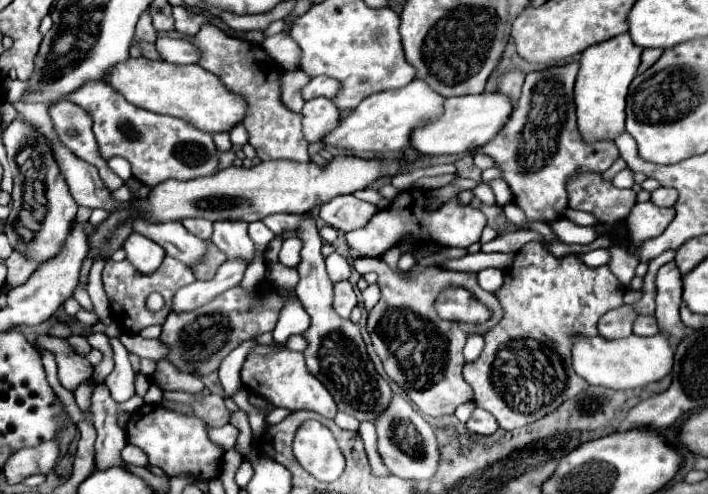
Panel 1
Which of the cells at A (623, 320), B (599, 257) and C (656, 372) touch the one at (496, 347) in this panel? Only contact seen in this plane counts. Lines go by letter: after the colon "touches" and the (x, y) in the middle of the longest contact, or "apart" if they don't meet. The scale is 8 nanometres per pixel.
A: touches (603, 315)
B: touches (588, 264)
C: touches (572, 358)

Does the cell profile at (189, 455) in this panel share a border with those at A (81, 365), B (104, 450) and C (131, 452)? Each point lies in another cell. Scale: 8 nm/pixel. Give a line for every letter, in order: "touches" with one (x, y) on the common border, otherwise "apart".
A: apart
B: touches (138, 408)
C: touches (141, 450)

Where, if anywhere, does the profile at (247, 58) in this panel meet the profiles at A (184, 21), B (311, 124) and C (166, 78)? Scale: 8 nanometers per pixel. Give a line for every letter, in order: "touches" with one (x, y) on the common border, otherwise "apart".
A: touches (199, 29)
B: touches (302, 129)
C: touches (226, 88)

